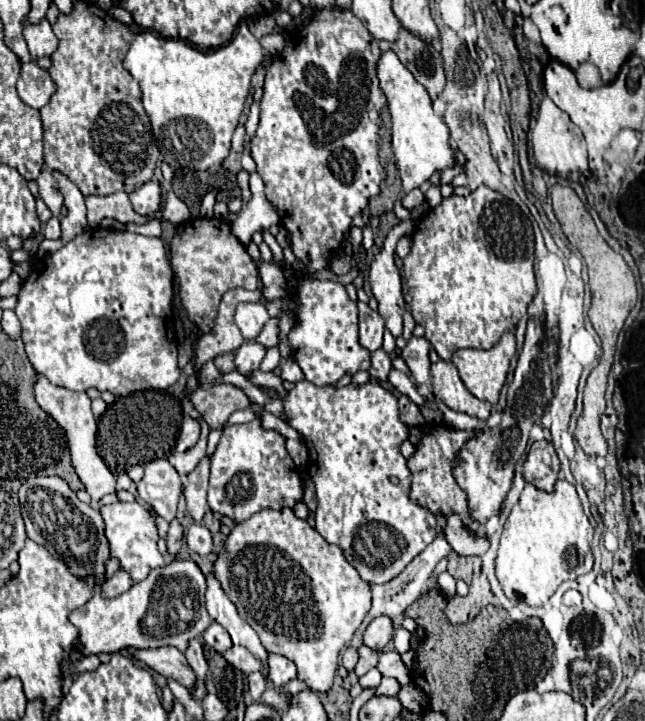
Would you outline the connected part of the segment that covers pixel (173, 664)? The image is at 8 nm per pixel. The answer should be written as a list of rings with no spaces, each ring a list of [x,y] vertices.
[[[126,648],[126,650],[130,652],[130,656],[144,662],[154,672],[158,672],[166,678],[172,678],[186,688],[190,688],[196,682],[186,656],[178,648],[148,648],[148,650]]]

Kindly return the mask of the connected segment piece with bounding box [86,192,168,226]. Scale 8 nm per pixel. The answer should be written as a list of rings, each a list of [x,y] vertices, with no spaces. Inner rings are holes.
[[[116,192],[112,196],[88,196],[86,198],[86,208],[88,208],[88,224],[90,226],[98,226],[102,218],[116,218],[124,224],[146,224],[152,218],[158,220],[168,220],[166,218],[166,210],[160,210],[152,216],[140,216],[132,210],[130,200],[126,198],[124,192]]]

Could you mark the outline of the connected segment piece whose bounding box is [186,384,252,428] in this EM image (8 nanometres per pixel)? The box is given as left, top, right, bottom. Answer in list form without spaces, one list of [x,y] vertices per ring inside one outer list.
[[[214,384],[208,390],[198,388],[196,392],[186,394],[186,398],[210,428],[222,428],[234,410],[244,410],[252,404],[250,398],[232,384]]]

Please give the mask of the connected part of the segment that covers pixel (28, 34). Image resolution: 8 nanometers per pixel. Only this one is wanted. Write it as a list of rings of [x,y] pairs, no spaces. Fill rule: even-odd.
[[[42,18],[38,24],[26,24],[22,34],[32,58],[50,56],[58,48],[58,38],[46,18]]]

